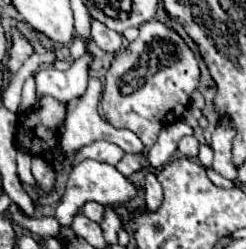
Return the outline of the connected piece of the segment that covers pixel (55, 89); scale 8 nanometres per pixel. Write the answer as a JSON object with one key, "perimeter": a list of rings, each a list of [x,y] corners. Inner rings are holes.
{"perimeter":[[[83,55],[79,61],[71,65],[67,71],[59,71],[55,67],[43,69],[35,73],[37,95],[53,95],[59,103],[67,103],[73,99],[73,89],[79,87],[79,95],[87,89],[87,63],[89,55]]]}

